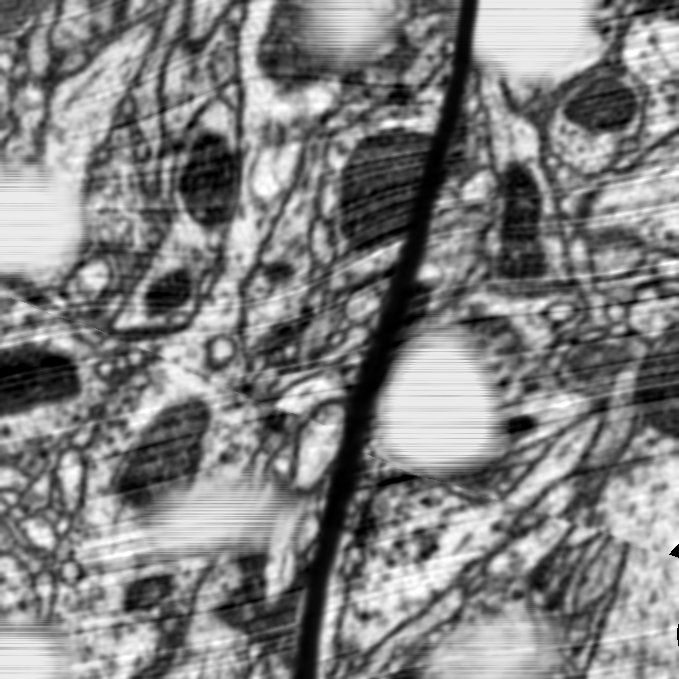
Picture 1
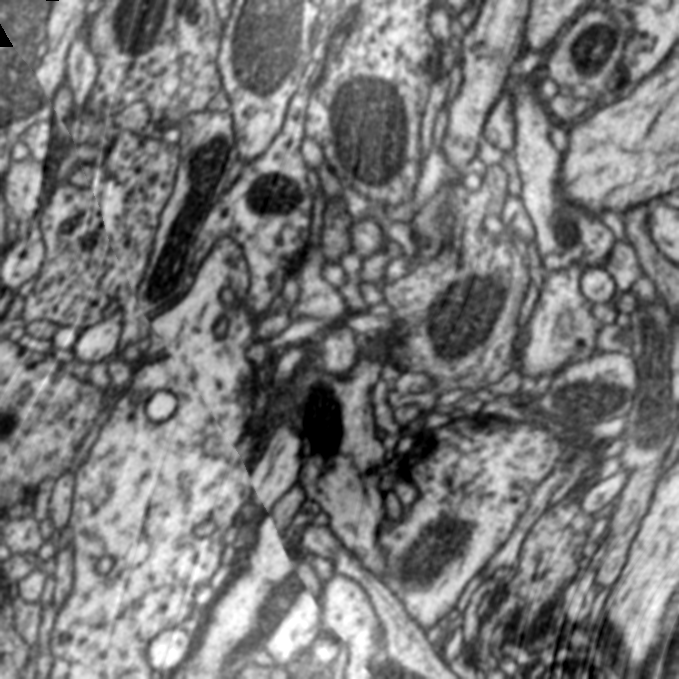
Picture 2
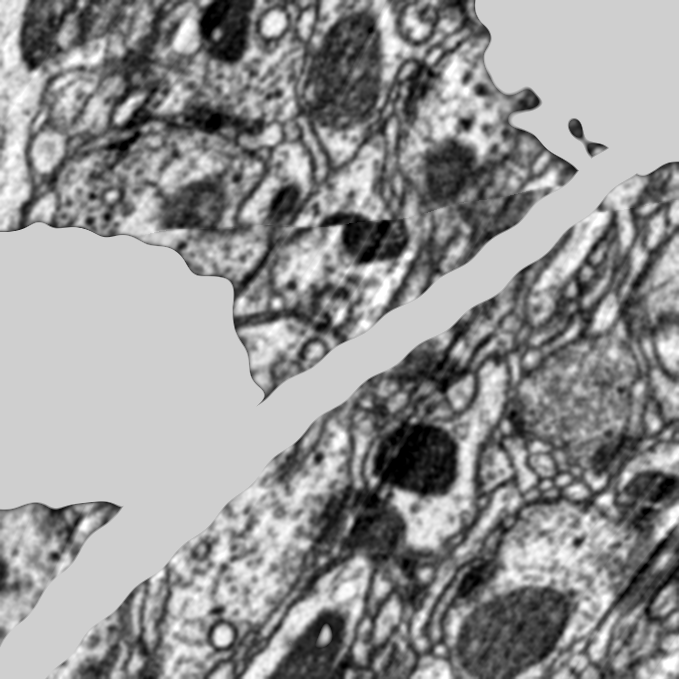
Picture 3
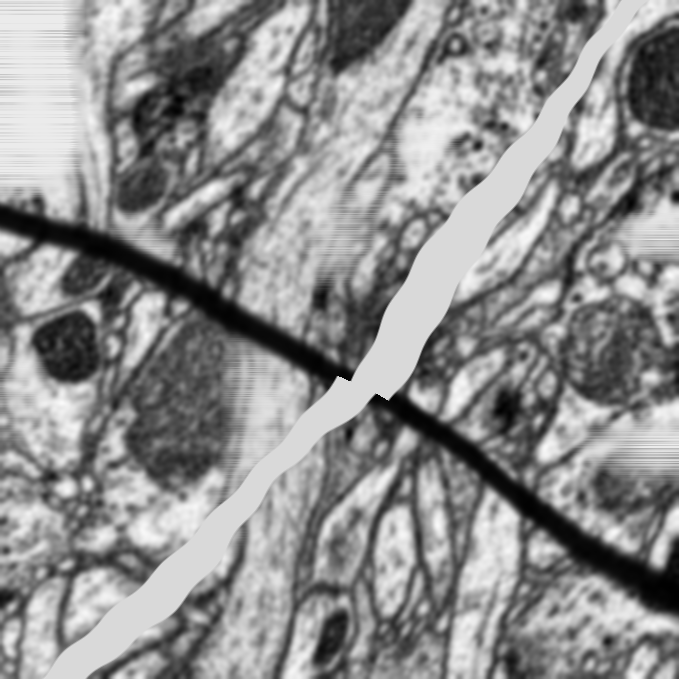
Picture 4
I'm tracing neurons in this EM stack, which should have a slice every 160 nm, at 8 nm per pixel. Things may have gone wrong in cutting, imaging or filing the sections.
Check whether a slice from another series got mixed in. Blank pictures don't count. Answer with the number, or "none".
none

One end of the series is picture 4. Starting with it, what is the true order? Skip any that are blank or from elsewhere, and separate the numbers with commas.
4, 1, 2, 3

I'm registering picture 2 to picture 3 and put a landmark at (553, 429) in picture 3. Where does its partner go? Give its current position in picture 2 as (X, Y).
(440, 353)

